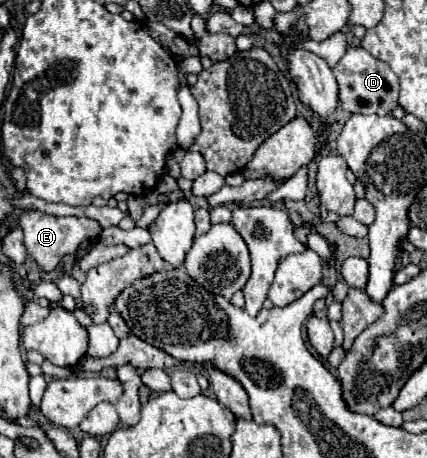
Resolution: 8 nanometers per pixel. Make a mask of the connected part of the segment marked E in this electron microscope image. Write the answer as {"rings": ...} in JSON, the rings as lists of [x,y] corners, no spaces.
{"rings":[[[40,211],[24,213],[20,217],[20,225],[24,229],[24,245],[30,253],[30,257],[36,259],[36,263],[40,265],[42,271],[54,271],[66,255],[76,253],[82,239],[98,241],[100,231],[102,231],[98,221],[94,221],[94,219],[86,219],[86,217],[52,217],[52,215],[44,215]]]}

